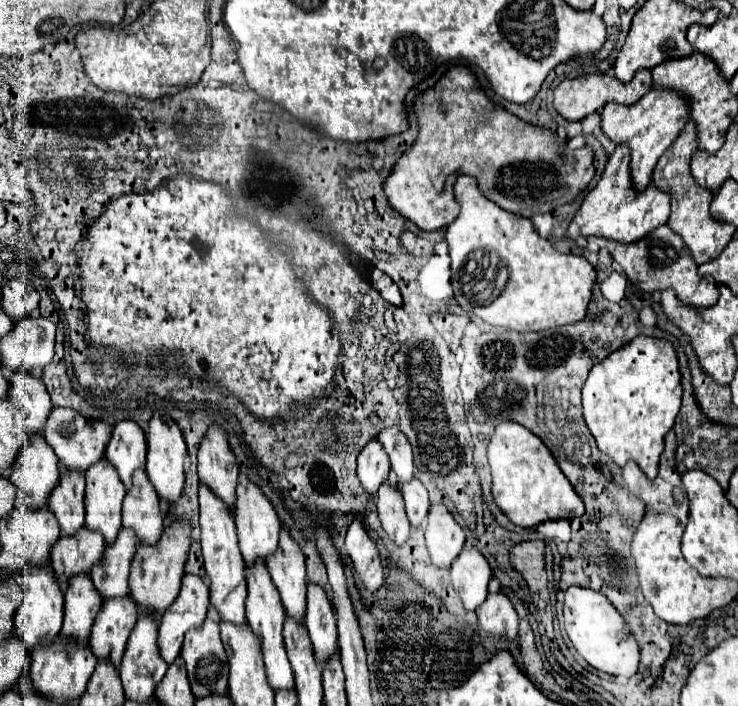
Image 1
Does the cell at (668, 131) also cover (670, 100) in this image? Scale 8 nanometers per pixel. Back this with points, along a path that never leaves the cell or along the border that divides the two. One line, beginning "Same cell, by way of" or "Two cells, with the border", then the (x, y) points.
Same cell, by way of (672, 116)

